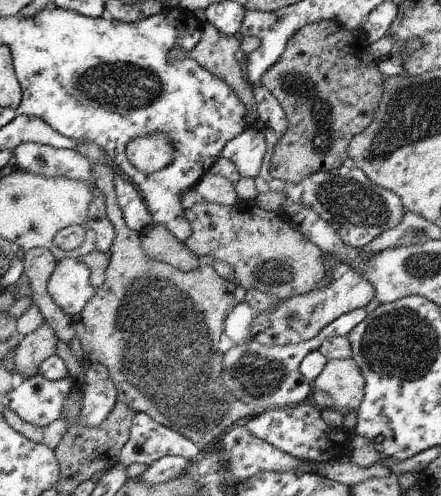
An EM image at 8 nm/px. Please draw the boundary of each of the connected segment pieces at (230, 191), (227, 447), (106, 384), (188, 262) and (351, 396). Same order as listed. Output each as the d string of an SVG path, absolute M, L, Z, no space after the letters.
M207 174L194 188L202 201L222 206L242 203L236 195L236 187L220 174Z
M244 423L235 424L230 428L223 436L220 443L220 451L226 455L226 464L230 468L234 478L236 480L248 480L260 472L268 472L274 470L274 472L288 472L288 470L294 470L298 474L313 474L310 473L310 466L304 464L302 459L294 458L278 448L274 448L272 444L256 438L254 434L250 434L250 430Z
M81 361L85 372L86 398L82 408L84 424L94 428L108 418L117 403L117 390L110 378L110 372L102 364Z
M154 224L145 233L144 254L169 263L182 272L199 270L198 255L191 252L185 244L178 242L164 226Z
M353 358L329 360L312 385L328 394L342 412L357 410L364 402L365 377Z

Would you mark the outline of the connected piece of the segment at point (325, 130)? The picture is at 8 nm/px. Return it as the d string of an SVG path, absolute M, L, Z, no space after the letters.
M368 16L362 20L358 31L350 31L334 20L307 24L289 40L282 54L282 60L278 59L278 64L274 63L274 68L266 72L266 80L262 80L261 84L264 84L263 86L270 90L276 100L279 100L288 118L288 128L274 147L271 158L270 174L274 179L298 184L300 180L316 172L340 168L349 156L349 144L354 136L373 122L382 98L386 77L377 67L378 60L369 54L370 44L367 38L360 33L366 20Z

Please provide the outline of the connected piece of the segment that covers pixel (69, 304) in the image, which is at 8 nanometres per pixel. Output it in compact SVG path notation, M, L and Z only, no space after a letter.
M79 259L57 261L48 279L48 292L52 300L69 315L78 316L84 305L96 291L90 283L92 266Z

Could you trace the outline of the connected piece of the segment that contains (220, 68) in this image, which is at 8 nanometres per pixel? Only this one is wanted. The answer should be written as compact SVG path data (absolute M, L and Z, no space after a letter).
M206 22L204 34L190 51L190 57L202 65L202 68L208 69L221 77L222 81L226 81L226 84L233 86L234 92L238 92L238 96L249 109L246 120L250 120L252 128L257 128L255 124L259 121L259 116L253 87L245 78L243 63L236 59L236 52L241 49L240 44L240 37L220 34L216 27Z

